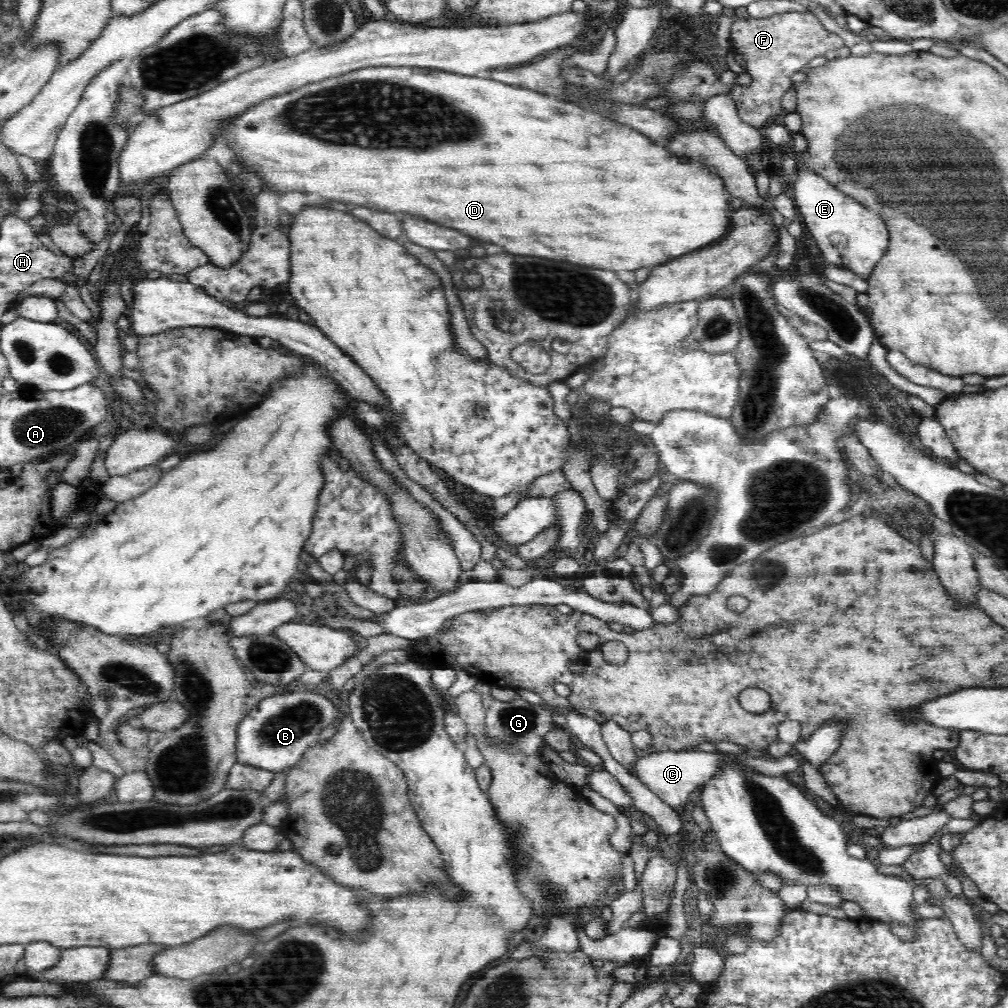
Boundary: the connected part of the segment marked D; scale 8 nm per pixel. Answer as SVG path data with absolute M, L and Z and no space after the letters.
M381 66L376 67L376 70L358 69L337 77L326 78L325 81L304 85L301 89L290 90L282 96L262 101L236 117L232 124L220 130L218 136L222 136L226 148L232 154L238 154L238 158L246 158L246 162L250 162L250 172L258 168L256 174L262 176L262 182L272 192L320 194L330 200L352 202L380 212L388 210L388 212L418 214L418 218L438 222L440 226L462 230L464 234L470 234L474 238L490 240L492 244L502 246L510 254L564 258L570 260L572 264L584 264L602 270L636 270L636 268L654 268L656 264L664 264L666 260L676 258L684 252L692 252L700 246L708 246L720 240L728 232L732 212L730 212L728 192L724 190L725 181L714 176L715 172L708 168L708 163L684 162L680 158L674 158L668 152L669 147L664 148L660 144L654 144L644 134L628 126L620 126L618 122L608 120L608 117L604 120L605 115L599 112L588 112L582 108L574 103L558 102L554 96L544 96L538 94L538 91L518 88L518 86L506 86L506 83L492 79L450 74L440 70L424 70L424 68Z

